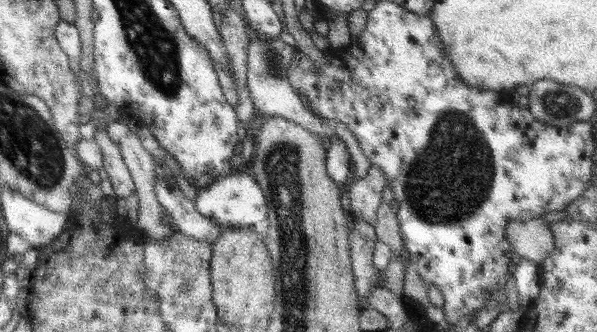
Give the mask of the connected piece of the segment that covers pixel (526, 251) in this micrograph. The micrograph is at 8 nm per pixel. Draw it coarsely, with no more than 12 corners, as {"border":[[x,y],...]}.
{"border":[[541,216],[506,223],[512,251],[540,263],[554,251]]}

